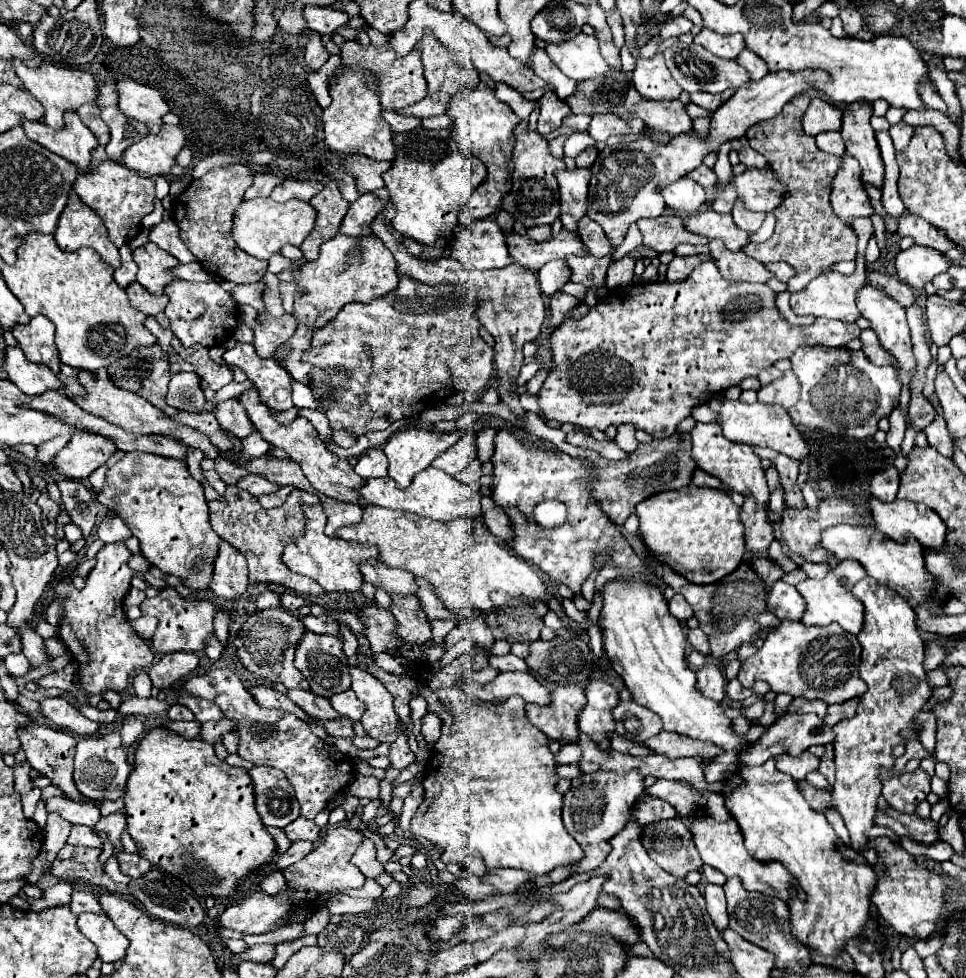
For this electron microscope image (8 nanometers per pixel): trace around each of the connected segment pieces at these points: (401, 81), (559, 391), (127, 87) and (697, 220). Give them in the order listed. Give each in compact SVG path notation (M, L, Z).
M346 40L340 46L342 52L342 64L350 66L354 70L372 70L380 76L380 94L382 94L382 106L386 110L400 110L404 106L410 106L424 98L426 94L426 80L422 76L422 62L420 62L420 48L414 46L408 56L398 58L396 52L392 52L392 46L386 42L384 46L376 48L374 44L360 44L356 40Z
M704 262L698 268L694 268L694 272L680 282L642 282L642 284L630 284L630 286L620 286L610 290L612 294L604 296L598 300L596 306L592 306L588 310L586 316L582 318L566 318L550 336L550 346L552 346L552 360L554 366L548 374L548 378L544 380L540 392L538 392L538 400L540 400L540 408L544 412L546 420L558 420L558 422L570 422L582 428L598 428L598 430L606 430L608 426L620 426L620 424L632 424L644 432L648 432L654 438L666 438L672 436L676 426L690 416L694 406L706 404L708 396L720 390L726 390L730 386L740 384L742 378L746 376L756 376L762 368L772 366L776 360L780 358L788 358L794 354L796 348L800 346L828 346L828 348L842 348L846 346L850 340L860 338L860 328L858 324L848 324L844 320L828 320L828 318L816 318L812 324L808 326L796 326L792 322L788 322L780 310L776 308L774 302L774 292L770 290L768 284L752 284L752 282L736 282L736 280L724 280L720 276L720 270L714 262Z
M122 80L116 84L118 90L118 108L124 116L140 120L156 134L162 126L162 116L168 112L166 101L158 91L150 86L140 86L134 80Z
M702 210L698 214L688 214L682 220L684 220L684 228L688 228L690 232L706 238L718 238L732 250L740 250L748 242L748 234L736 228L730 214Z

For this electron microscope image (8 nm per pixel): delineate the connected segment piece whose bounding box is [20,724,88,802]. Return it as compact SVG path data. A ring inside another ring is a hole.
M38 724L38 726L32 726L32 728L24 728L20 732L20 742L22 742L22 748L26 752L26 758L30 762L30 766L46 776L54 786L58 786L70 800L76 800L76 802L88 802L80 796L80 792L76 792L76 784L72 784L72 772L74 772L74 752L76 752L76 740L70 736L70 734L64 734L64 732L58 732L58 730L52 730L48 728L46 724Z

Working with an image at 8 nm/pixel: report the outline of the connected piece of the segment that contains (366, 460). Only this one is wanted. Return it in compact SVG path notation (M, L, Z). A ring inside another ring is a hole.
M370 448L358 458L354 472L362 478L380 478L386 476L386 468L388 468L388 460L384 452L380 448Z

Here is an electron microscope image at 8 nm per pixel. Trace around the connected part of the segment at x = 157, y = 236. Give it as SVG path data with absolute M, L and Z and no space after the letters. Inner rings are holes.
M162 220L160 224L150 228L150 242L154 242L156 246L160 246L162 250L170 252L172 256L178 258L178 262L186 264L196 260L188 248L184 246L184 242L178 238L178 226L174 220Z

